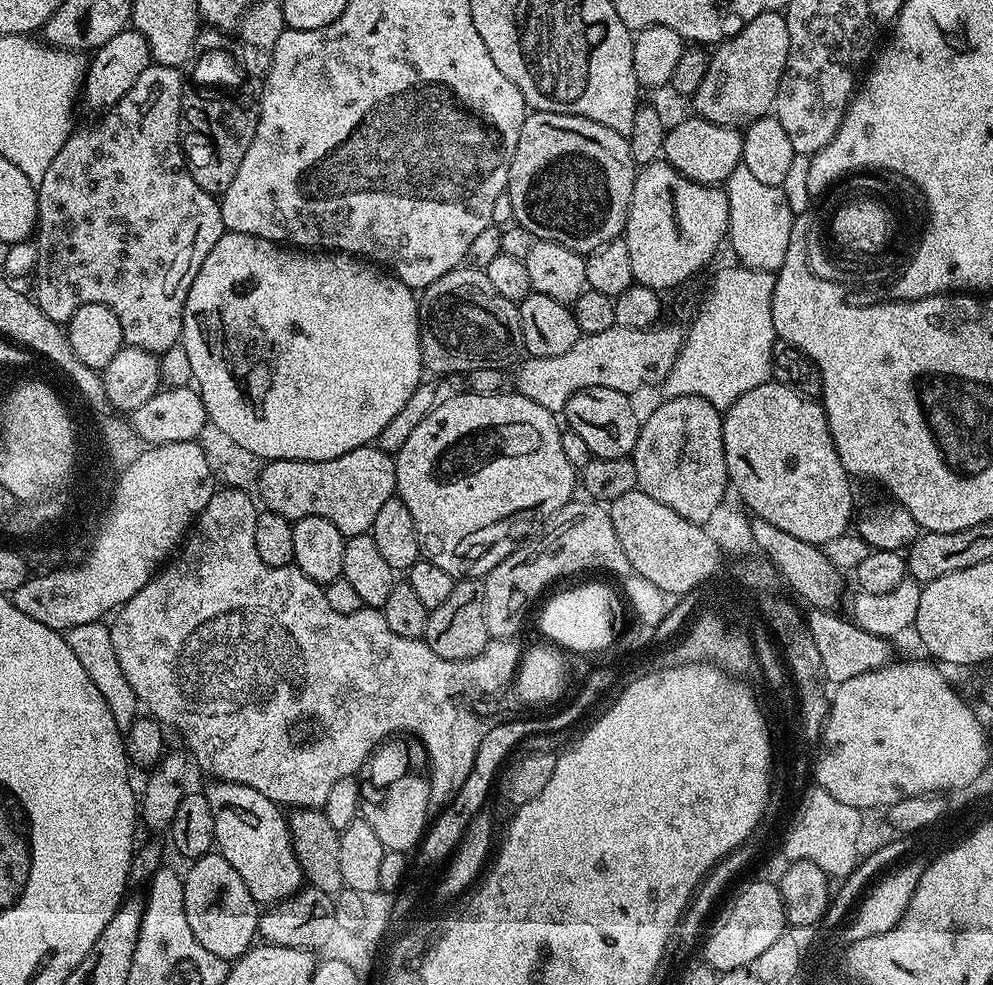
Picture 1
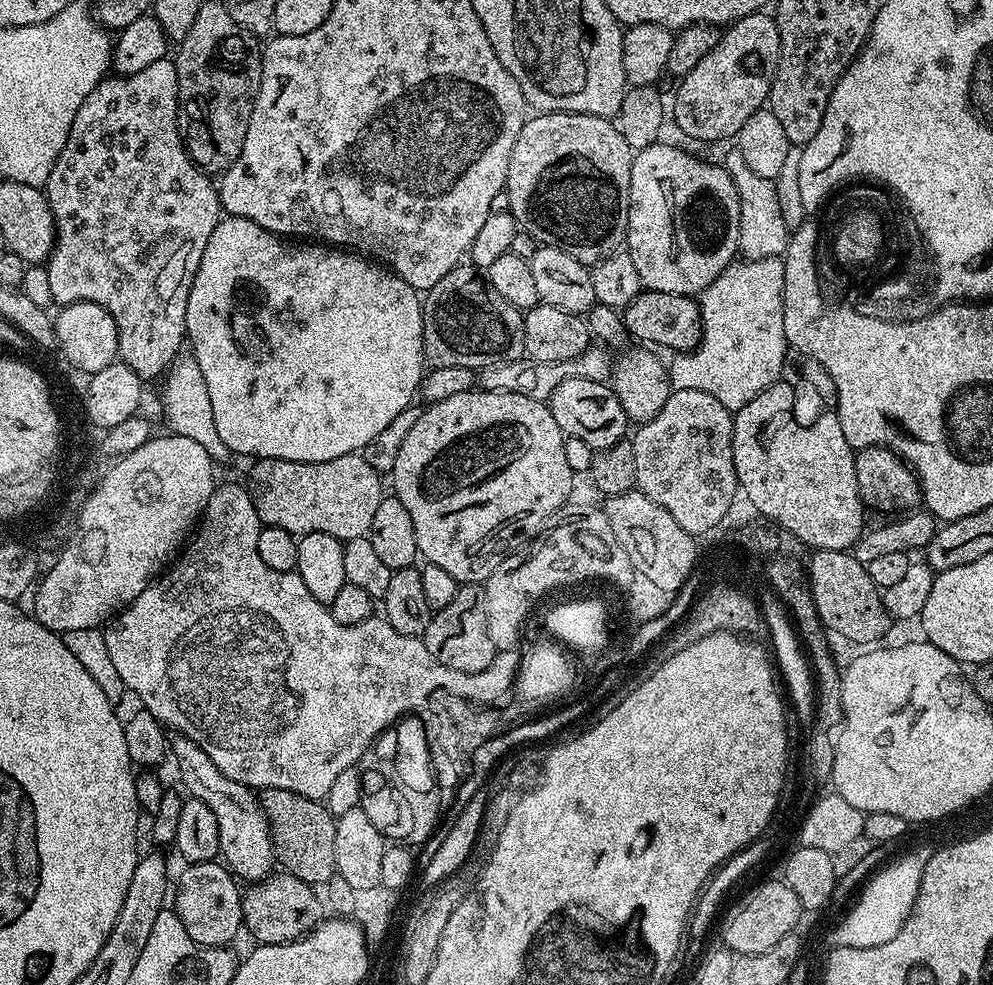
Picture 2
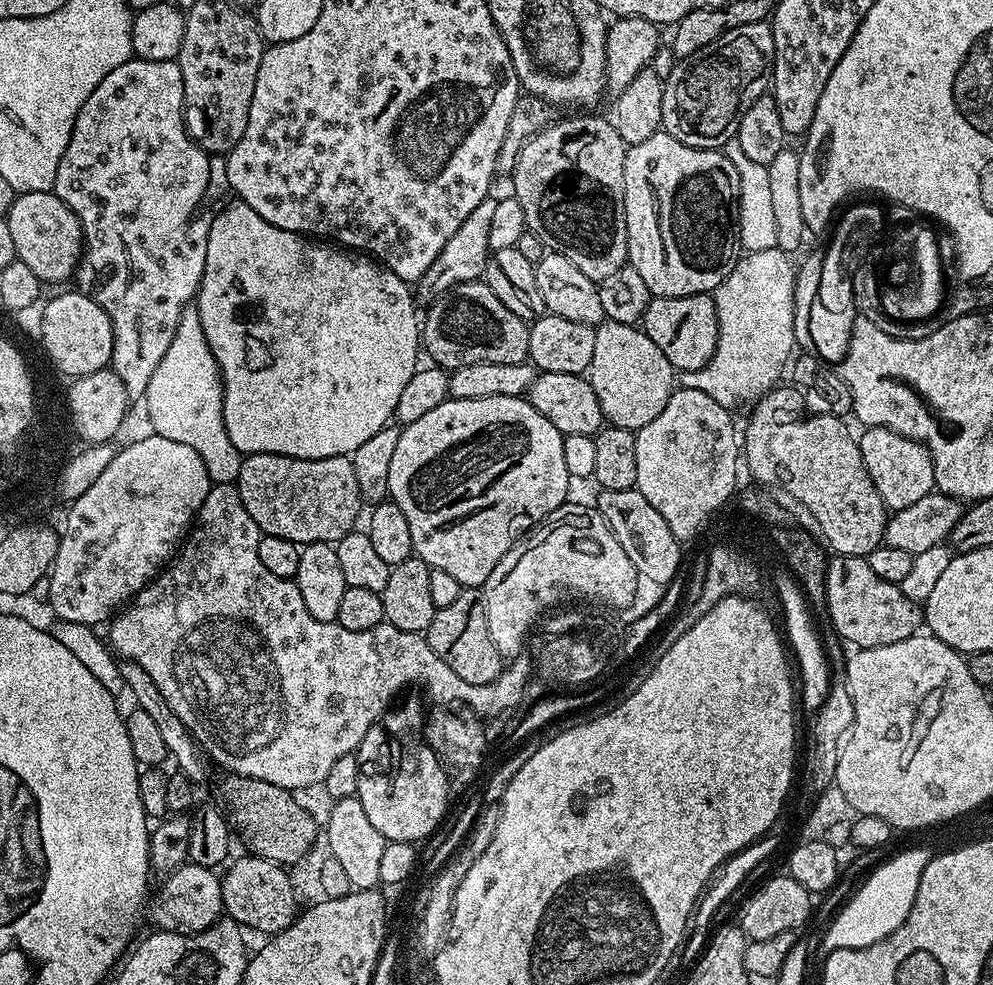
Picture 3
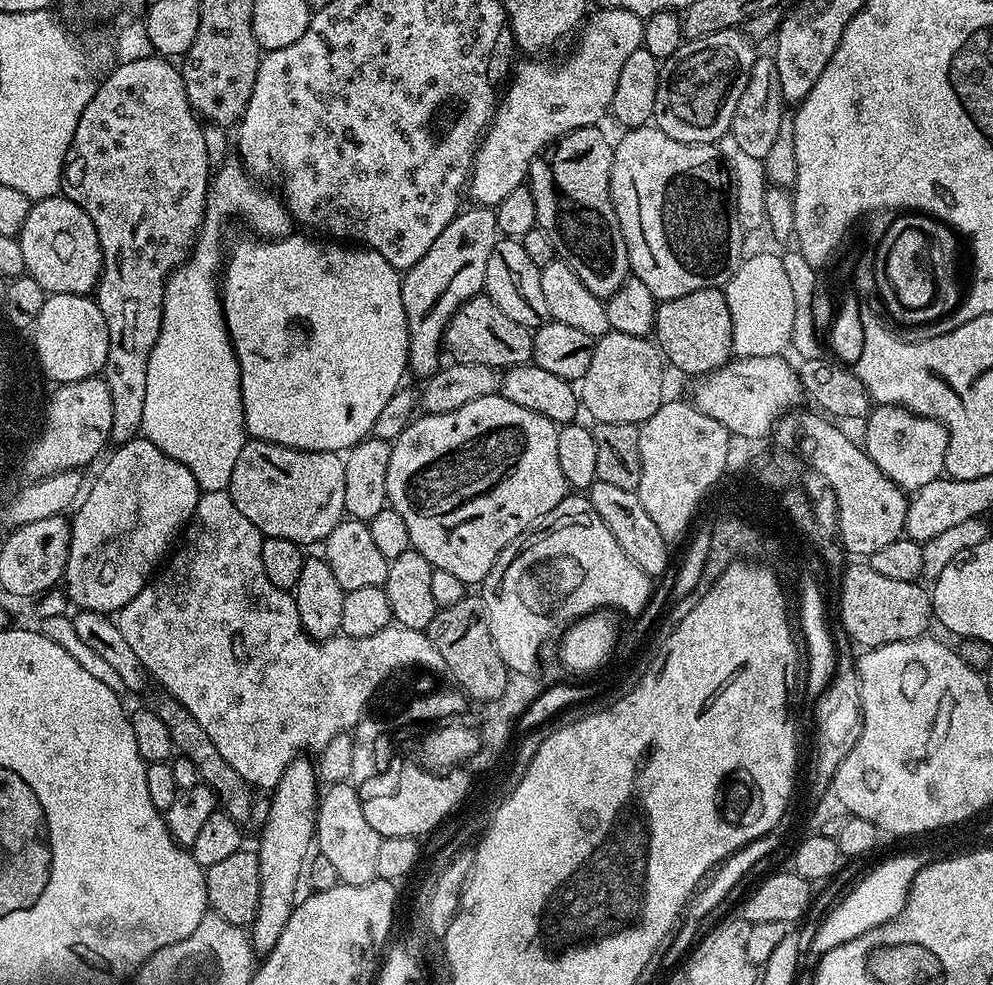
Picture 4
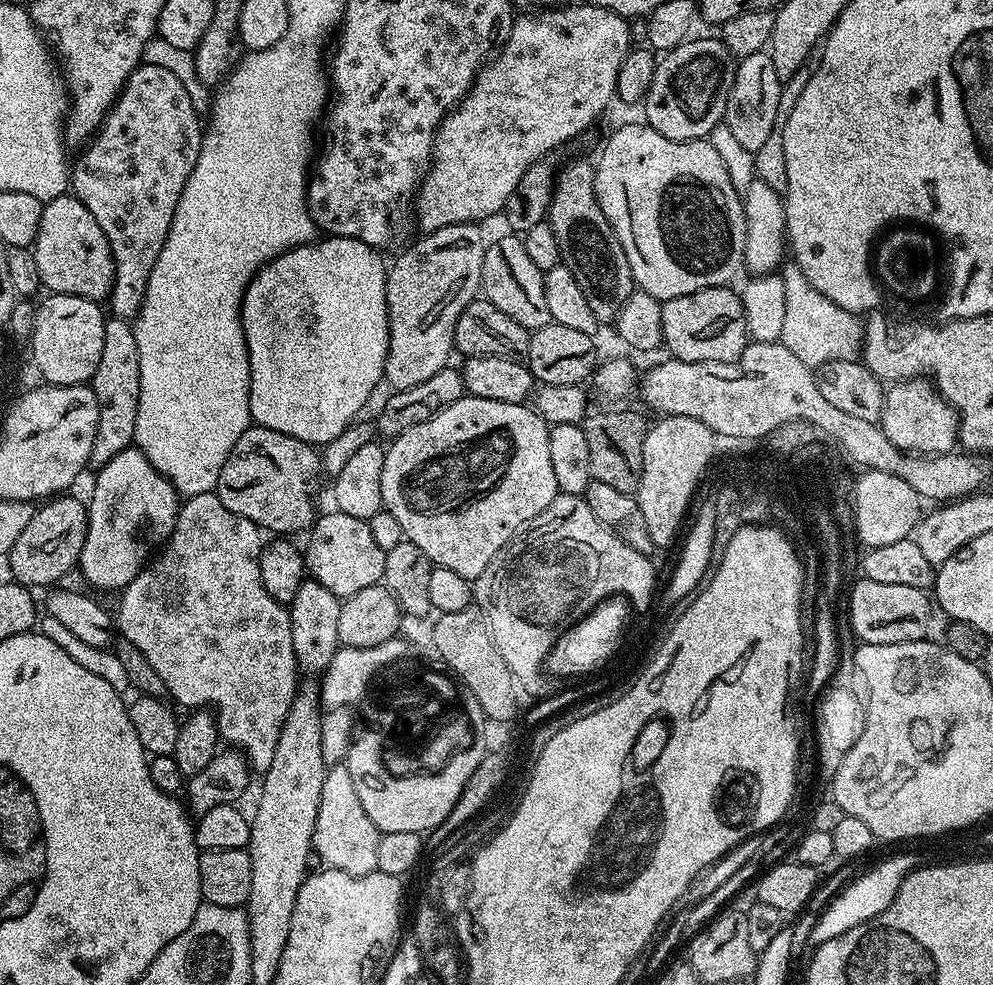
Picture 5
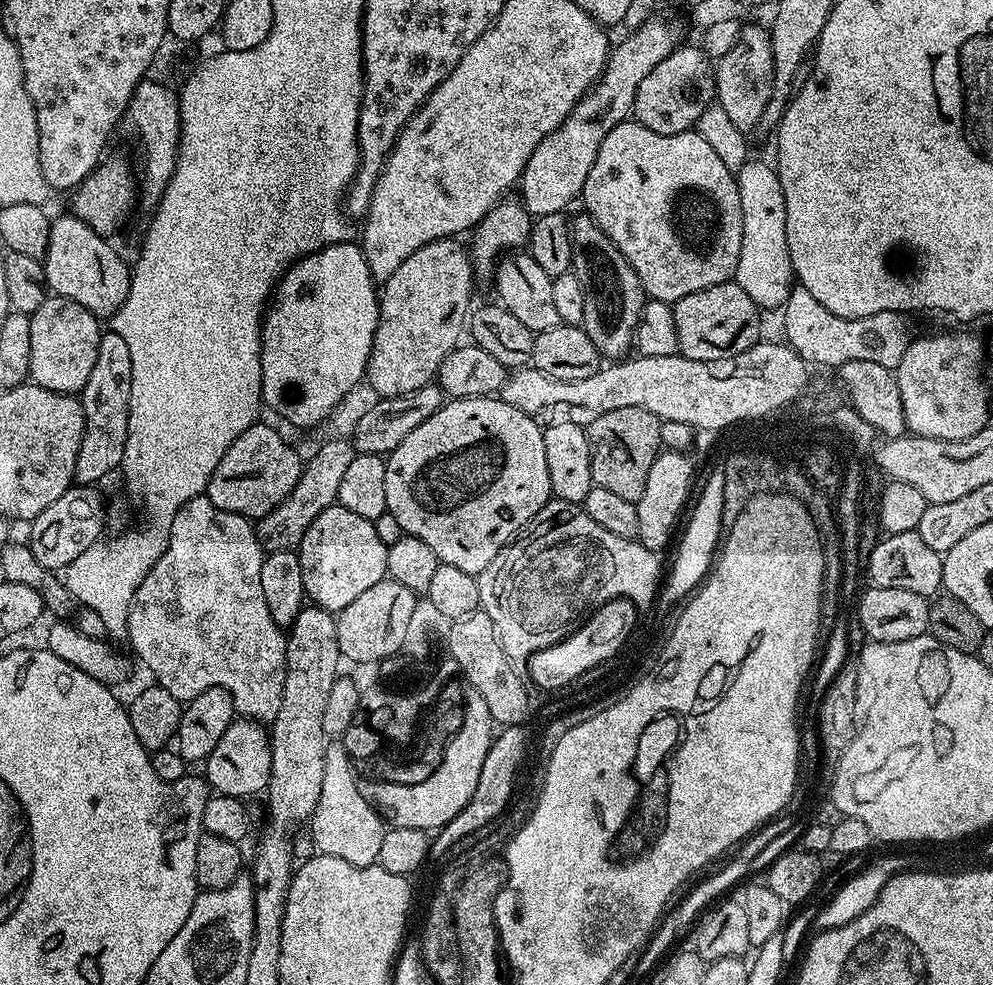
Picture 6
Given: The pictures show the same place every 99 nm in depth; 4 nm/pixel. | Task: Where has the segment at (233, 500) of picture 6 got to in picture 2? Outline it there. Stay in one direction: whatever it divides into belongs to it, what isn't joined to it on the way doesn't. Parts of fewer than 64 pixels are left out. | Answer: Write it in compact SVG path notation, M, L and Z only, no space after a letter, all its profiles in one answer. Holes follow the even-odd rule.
M363 455L331 458L330 461L308 464L300 461L282 461L257 459L252 465L252 477L246 480L246 487L252 496L254 510L258 514L261 525L278 526L297 538L315 532L325 532L341 542L347 542L368 535L370 521L378 510L378 502L386 495L386 484L381 473L364 460Z

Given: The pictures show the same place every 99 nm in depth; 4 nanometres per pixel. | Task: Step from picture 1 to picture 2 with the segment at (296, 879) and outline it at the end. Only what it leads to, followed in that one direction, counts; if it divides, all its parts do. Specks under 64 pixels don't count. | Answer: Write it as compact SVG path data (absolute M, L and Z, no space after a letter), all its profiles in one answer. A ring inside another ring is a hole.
M177 735L175 739L171 741L170 752L172 756L176 755L176 768L180 771L180 780L185 788L183 791L191 799L206 802L206 806L210 806L214 813L214 818L218 818L220 856L228 871L244 882L265 880L267 876L273 875L274 865L277 863L276 851L272 844L267 814L260 804L260 796L242 782L226 778L226 774L222 774L222 770L214 766L210 754L206 754L206 750L198 746L198 742L181 735Z

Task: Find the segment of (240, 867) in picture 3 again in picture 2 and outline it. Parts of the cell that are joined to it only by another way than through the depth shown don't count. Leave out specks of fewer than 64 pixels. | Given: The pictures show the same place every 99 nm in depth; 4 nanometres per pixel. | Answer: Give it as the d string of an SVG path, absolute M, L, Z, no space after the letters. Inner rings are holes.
M285 870L277 871L265 880L249 883L243 889L240 901L244 915L243 927L252 931L257 945L289 944L301 940L313 932L326 916L326 908L318 902L313 885L300 881Z

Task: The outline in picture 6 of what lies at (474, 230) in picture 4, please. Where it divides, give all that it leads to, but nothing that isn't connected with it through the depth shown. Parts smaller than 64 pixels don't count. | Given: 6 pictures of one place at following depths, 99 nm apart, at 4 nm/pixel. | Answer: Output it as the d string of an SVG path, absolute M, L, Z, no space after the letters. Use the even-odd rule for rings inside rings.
M449 238L435 240L410 254L388 280L383 281L380 298L380 321L374 334L370 350L366 381L381 398L405 396L433 383L443 360L461 343L460 335L465 335L466 321L470 316L468 303L472 300L472 280L474 269L471 255L460 244L460 240Z

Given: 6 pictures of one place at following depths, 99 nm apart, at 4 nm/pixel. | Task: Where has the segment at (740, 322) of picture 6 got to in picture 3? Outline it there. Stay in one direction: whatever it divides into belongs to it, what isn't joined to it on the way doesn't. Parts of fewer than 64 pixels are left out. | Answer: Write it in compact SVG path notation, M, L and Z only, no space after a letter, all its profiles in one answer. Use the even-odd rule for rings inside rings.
M707 292L689 296L653 296L644 311L642 329L666 354L677 373L698 371L714 358L718 346L716 301Z

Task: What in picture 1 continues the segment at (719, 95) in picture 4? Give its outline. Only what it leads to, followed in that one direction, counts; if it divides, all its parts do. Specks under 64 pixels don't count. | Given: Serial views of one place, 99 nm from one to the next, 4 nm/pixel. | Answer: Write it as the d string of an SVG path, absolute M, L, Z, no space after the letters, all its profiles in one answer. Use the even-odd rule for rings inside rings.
M780 12L758 14L737 36L729 36L711 53L706 78L702 78L702 86L698 86L690 100L696 107L695 115L729 126L740 126L769 115L776 102L786 54L790 54L790 30L786 30L783 15Z

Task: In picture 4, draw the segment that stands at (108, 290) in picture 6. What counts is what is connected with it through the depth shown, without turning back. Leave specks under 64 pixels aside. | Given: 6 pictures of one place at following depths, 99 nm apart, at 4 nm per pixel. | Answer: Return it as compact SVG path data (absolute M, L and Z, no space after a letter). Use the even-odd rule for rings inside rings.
M61 194L35 201L30 214L26 214L26 222L22 222L18 239L25 273L34 277L44 292L86 296L99 284L104 255L98 242L98 230L94 230L90 214L67 196Z

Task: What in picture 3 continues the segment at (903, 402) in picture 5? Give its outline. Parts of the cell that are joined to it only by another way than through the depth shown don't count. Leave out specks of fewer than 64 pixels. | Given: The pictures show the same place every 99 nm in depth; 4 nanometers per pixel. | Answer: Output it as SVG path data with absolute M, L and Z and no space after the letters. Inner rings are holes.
M864 428L861 433L858 443L866 474L870 474L870 482L874 482L874 490L878 490L889 513L906 510L906 506L926 498L935 489L934 466L923 444L889 428Z

